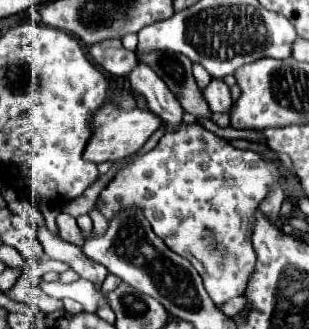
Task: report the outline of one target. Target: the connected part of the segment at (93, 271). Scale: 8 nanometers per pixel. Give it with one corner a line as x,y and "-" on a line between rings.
45,226
39,228
39,240
45,248
45,254
53,260
63,260
67,262
81,278
89,280
89,282
103,282
107,272
105,268
101,268
101,264
93,264
93,260
89,260
79,246
65,242
63,238
59,238
57,234
49,232

